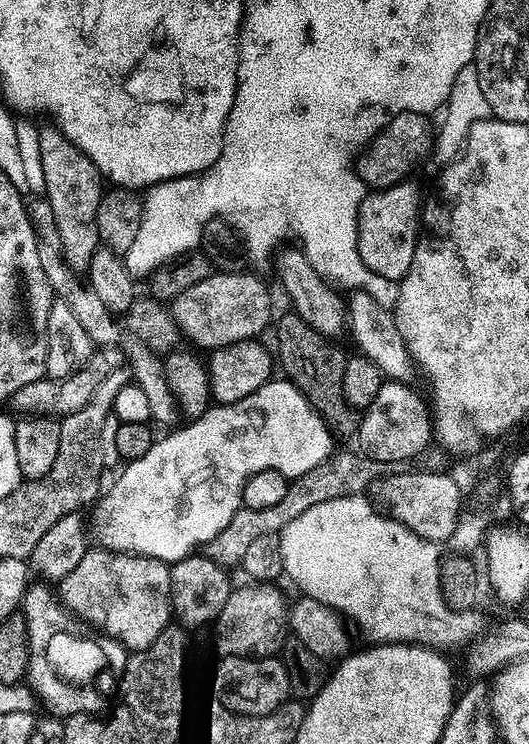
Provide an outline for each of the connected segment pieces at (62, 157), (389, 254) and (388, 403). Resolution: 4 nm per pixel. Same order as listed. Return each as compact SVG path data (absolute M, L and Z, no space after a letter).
M55 126L39 129L39 153L42 154L44 196L48 198L53 227L59 231L58 250L68 266L78 274L88 272L100 247L97 214L104 193L104 179L94 162L74 146Z
M412 182L369 191L358 210L358 254L362 254L362 262L366 262L374 274L399 282L406 270L410 270L410 258L414 258L416 241L421 231L422 196L420 200L420 192Z
M389 379L378 390L374 402L363 409L358 433L359 451L386 466L400 466L403 460L420 456L434 440L434 421L429 405L415 392L411 383Z

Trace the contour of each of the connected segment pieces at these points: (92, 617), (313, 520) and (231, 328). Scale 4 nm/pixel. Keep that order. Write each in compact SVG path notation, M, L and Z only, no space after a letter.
M90 550L58 582L58 599L73 617L85 620L89 629L97 628L105 632L112 640L117 640L129 653L143 652L154 642L154 638L169 627L173 619L172 591L170 590L169 565L149 556L133 556L131 552L113 552L111 550Z
M363 495L359 496L343 496L342 498L334 498L329 504L326 502L318 502L318 506L310 506L310 510L306 510L306 514L298 514L298 518L294 518L294 522L290 522L284 527L283 532L279 533L280 545L282 546L284 558L284 576L292 579L298 587L301 588L303 595L309 600L320 600L323 604L329 604L337 608L339 611L345 612L347 615L354 614L358 619L362 620L365 626L373 632L380 642L436 642L432 640L460 640L464 636L464 632L476 632L480 628L480 622L474 614L461 614L448 607L448 603L444 600L444 595L440 592L440 566L442 563L441 545L434 540L427 540L418 534L414 534L414 530L410 530L404 524L389 518L387 515L378 513L372 509L372 504Z
M248 270L242 272L213 271L212 275L207 276L205 280L196 283L195 286L190 286L190 290L182 290L178 298L171 300L170 311L174 322L180 328L181 337L185 341L193 340L197 344L195 345L197 349L205 348L205 350L230 346L234 342L243 340L257 339L261 335L259 332L268 323L268 327L273 323L274 315L272 316L272 296L268 293L267 286L258 277L251 276L250 272Z

